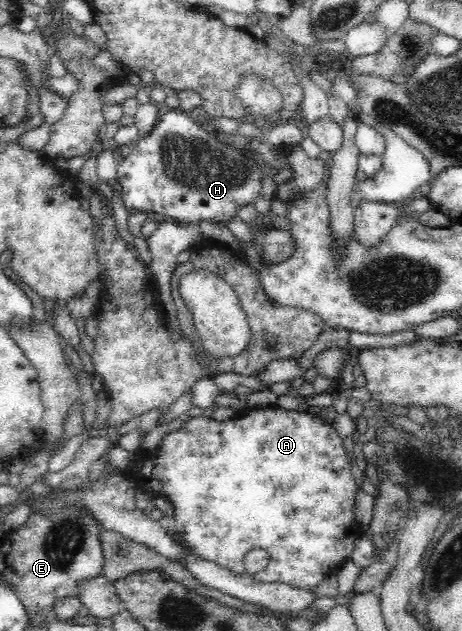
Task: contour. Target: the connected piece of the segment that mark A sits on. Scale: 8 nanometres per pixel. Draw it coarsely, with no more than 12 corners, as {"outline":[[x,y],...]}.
{"outline":[[203,415],[124,472],[189,551],[312,590],[364,532],[330,421]]}

